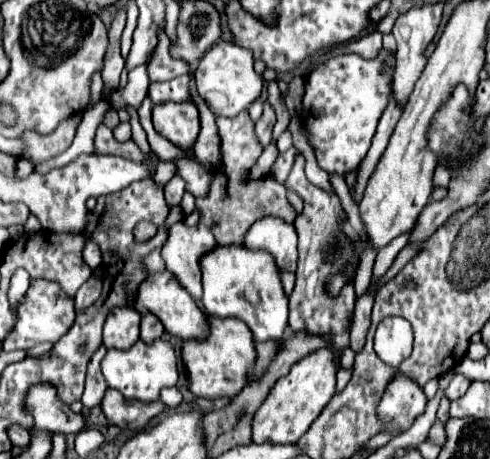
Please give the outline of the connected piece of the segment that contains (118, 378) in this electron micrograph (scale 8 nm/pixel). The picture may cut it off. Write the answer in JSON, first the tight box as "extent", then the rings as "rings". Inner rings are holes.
{"extent":[101,340,177,402],"rings":[[[141,340],[131,346],[127,352],[111,350],[105,354],[101,362],[103,376],[107,380],[109,388],[115,388],[123,392],[123,396],[139,402],[153,402],[159,400],[159,392],[165,386],[175,386],[177,384],[177,360],[175,360],[175,350],[169,342],[157,340],[155,344],[147,346]]]}

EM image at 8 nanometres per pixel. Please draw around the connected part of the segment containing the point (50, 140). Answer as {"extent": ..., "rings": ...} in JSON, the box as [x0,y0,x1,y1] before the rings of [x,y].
{"extent":[21,116,81,162],"rings":[[[71,116],[67,120],[63,120],[63,124],[59,124],[59,128],[55,128],[55,132],[51,132],[51,136],[35,136],[35,132],[27,132],[27,136],[21,136],[21,140],[25,142],[27,150],[25,156],[33,156],[33,160],[37,162],[45,162],[57,154],[61,154],[63,150],[67,150],[67,144],[71,144],[75,130],[79,126],[81,116]]]}

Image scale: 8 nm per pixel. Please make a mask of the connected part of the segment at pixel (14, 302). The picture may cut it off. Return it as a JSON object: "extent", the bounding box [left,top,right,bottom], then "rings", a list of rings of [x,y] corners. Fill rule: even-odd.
{"extent":[7,269,29,313],"rings":[[[18,269],[11,278],[9,290],[7,293],[11,307],[15,310],[16,313],[18,306],[25,297],[29,286],[29,273],[25,269]]]}

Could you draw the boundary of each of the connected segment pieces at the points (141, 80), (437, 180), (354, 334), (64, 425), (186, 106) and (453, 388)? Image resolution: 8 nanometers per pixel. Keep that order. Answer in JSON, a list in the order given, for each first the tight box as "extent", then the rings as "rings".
[{"extent":[110,66,149,108],"rings":[[[139,66],[137,70],[131,70],[127,86],[110,96],[113,106],[124,108],[125,105],[130,105],[134,108],[139,108],[143,99],[147,96],[147,86],[149,86],[147,68]]]},{"extent":[433,164,451,188],"rings":[[[439,164],[439,166],[435,168],[433,186],[435,186],[435,188],[447,188],[447,186],[449,186],[449,180],[451,180],[451,176],[449,176],[449,170],[447,170],[443,164]]]},{"extent":[351,292,373,354],"rings":[[[365,292],[357,304],[355,304],[355,314],[351,322],[351,350],[357,354],[361,352],[369,326],[371,326],[371,308],[373,308],[373,292]]]},{"extent":[27,384,85,434],"rings":[[[37,384],[27,396],[27,408],[35,420],[35,428],[49,430],[51,434],[79,434],[85,428],[85,416],[71,412],[67,404],[55,400],[55,388],[51,384]]]},{"extent":[153,102,201,148],"rings":[[[163,102],[153,108],[155,130],[179,148],[191,148],[201,130],[199,110],[193,102]]]},{"extent":[447,376,471,400],"rings":[[[453,376],[449,388],[447,388],[447,398],[455,400],[459,396],[463,396],[467,392],[467,388],[471,386],[471,380],[467,380],[465,376]]]}]

